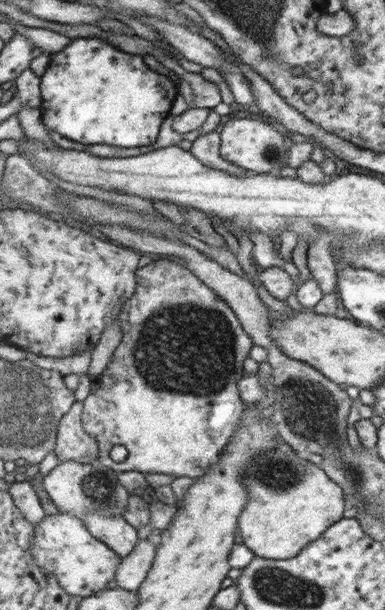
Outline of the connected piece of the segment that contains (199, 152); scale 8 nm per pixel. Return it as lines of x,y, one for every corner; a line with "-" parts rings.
211,131
208,134
199,135
197,139
192,141
190,152
209,169
217,169
233,176
244,177
250,174
250,171
242,169
238,165
234,165
226,161
220,154
221,139
219,133

